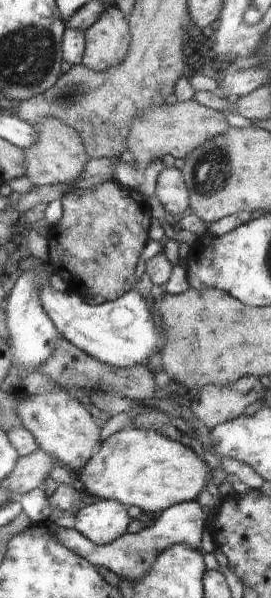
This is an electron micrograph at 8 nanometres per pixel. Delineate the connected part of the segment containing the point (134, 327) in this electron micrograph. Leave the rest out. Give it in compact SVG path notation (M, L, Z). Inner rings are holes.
M48 281L42 286L40 298L43 309L63 338L111 367L130 368L151 359L152 354L160 351L164 344L164 332L153 324L150 300L134 289L136 283L117 299L99 305L92 305L78 294L56 291L49 287Z

